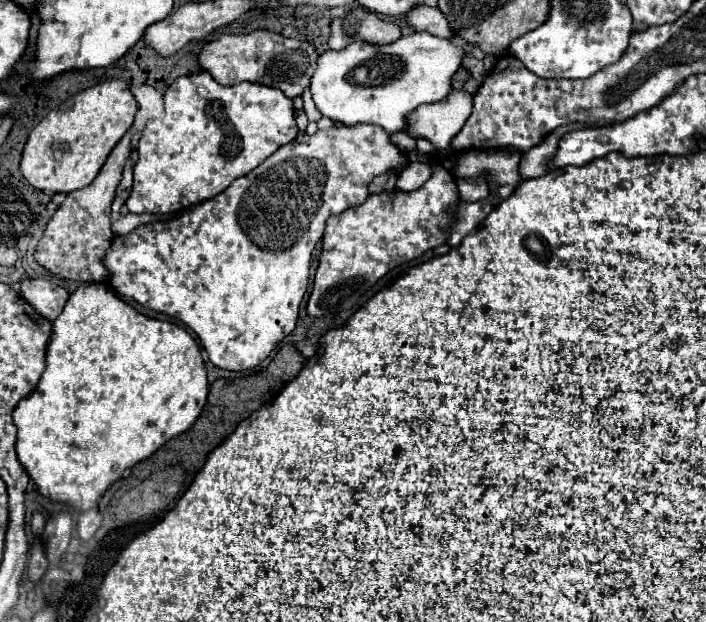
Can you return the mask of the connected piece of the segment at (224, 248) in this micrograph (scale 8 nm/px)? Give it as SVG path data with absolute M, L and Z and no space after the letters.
M356 124L356 128L344 128L344 126L332 126L330 130L318 130L314 136L308 134L300 134L294 142L278 148L270 158L266 158L260 168L252 170L250 174L236 178L222 194L214 196L212 200L206 200L202 204L196 204L192 208L188 208L186 212L182 212L178 218L168 220L168 222L152 222L152 224L142 224L138 228L134 228L130 234L126 236L116 236L112 240L110 250L104 256L104 266L110 272L108 284L114 288L116 294L120 296L128 296L132 300L136 300L138 304L167 314L170 317L182 320L188 328L194 330L194 334L198 336L200 344L204 346L204 350L208 352L208 358L214 366L224 368L224 370L246 370L246 368L254 368L258 366L296 326L298 320L298 308L302 302L302 296L306 292L308 286L308 268L310 268L310 258L312 258L312 250L318 244L318 240L324 234L324 224L328 220L328 216L332 214L340 214L346 208L354 208L360 206L366 196L368 196L368 184L384 174L388 168L398 166L398 168L406 168L408 160L402 154L402 148L398 144L392 142L392 138L388 136L388 132L380 132L380 128L376 128L374 124Z

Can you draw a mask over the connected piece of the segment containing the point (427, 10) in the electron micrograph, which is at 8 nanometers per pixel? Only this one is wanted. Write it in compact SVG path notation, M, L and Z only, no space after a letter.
M416 6L412 8L412 12L408 12L406 22L410 28L414 28L414 32L430 32L432 36L438 38L454 38L444 14L440 14L438 8L430 8L430 6Z

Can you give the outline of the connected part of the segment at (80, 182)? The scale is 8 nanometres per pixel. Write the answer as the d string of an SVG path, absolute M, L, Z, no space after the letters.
M106 80L86 88L54 108L28 136L20 170L24 178L38 190L72 192L88 186L114 144L130 130L138 102L132 96L130 84L124 80Z

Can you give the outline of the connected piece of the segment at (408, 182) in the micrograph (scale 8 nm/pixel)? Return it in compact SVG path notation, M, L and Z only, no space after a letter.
M410 162L410 166L404 172L400 172L400 176L396 180L396 190L412 192L412 190L420 188L430 176L432 176L432 166L430 164Z

